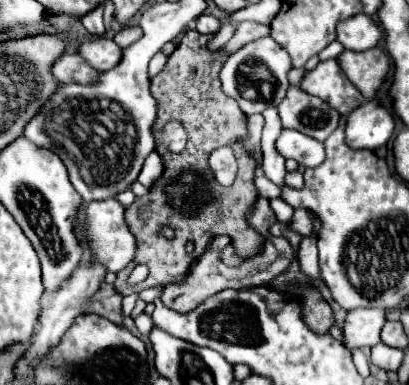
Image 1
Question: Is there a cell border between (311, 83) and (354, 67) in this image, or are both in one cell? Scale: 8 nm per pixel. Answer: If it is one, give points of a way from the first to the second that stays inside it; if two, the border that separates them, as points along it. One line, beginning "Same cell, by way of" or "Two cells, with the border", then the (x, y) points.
Two cells, with the border (337, 59), (339, 61), (340, 67), (345, 71), (347, 78), (359, 89), (359, 92), (361, 92), (361, 94), (363, 94), (363, 96), (367, 100)

